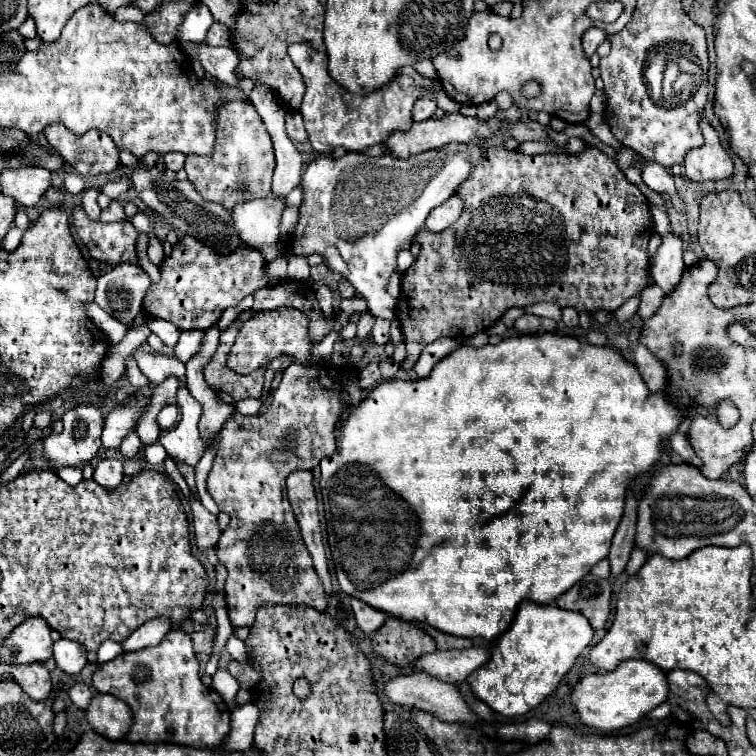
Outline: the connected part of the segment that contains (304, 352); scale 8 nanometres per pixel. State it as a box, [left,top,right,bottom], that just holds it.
[228,307,314,373]

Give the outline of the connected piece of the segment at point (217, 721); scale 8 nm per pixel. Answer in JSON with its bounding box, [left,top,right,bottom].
[94,629,230,751]

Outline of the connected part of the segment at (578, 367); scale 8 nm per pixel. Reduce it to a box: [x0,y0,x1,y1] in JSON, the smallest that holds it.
[320,333,700,641]

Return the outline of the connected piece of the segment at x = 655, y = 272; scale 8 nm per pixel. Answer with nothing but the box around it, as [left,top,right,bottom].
[652,235,684,293]

